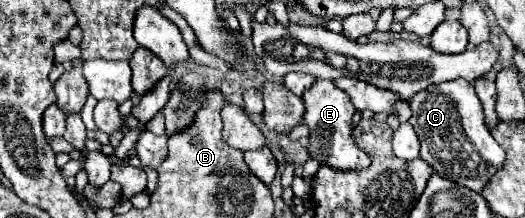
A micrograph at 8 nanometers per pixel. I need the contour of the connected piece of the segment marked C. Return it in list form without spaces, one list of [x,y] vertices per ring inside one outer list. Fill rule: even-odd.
[[[446,81],[430,85],[410,99],[410,125],[418,133],[422,151],[420,157],[442,177],[468,187],[476,193],[492,181],[500,165],[506,161],[504,149],[494,141],[488,127],[484,125],[482,105],[474,91],[474,85],[466,81]]]

